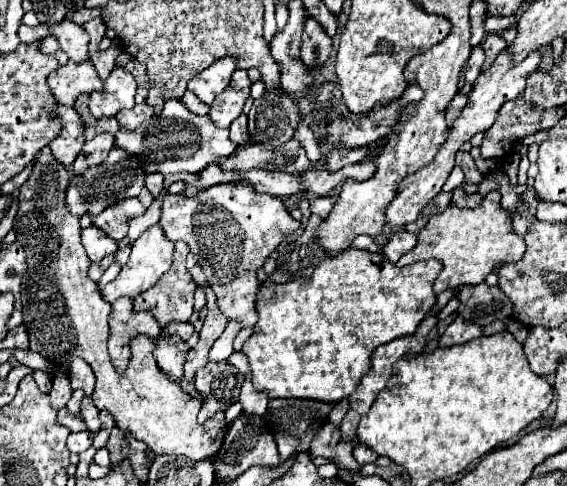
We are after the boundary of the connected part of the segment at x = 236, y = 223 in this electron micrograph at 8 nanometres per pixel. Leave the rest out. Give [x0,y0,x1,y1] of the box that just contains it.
[159,183,299,329]

